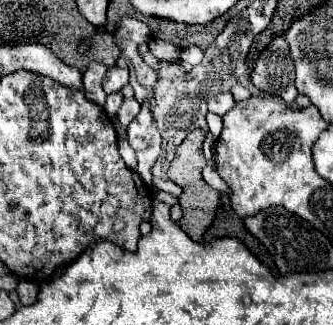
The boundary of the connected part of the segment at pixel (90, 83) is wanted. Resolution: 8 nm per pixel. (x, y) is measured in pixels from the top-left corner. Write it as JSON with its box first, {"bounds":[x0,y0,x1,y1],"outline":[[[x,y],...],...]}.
{"bounds":[83,63,107,107],"outline":[[[91,63],[89,69],[85,71],[83,75],[83,91],[85,91],[85,97],[89,101],[95,101],[99,107],[103,107],[103,101],[105,101],[105,91],[101,87],[101,79],[105,75],[107,67],[101,65],[101,63]]]}

